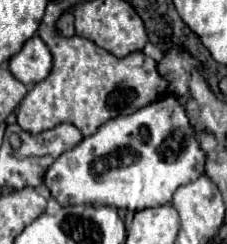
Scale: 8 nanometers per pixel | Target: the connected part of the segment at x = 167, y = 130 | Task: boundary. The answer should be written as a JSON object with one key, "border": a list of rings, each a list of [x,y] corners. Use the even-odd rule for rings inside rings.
{"border":[[[173,96],[153,102],[135,114],[105,122],[91,138],[63,152],[47,170],[45,186],[61,206],[103,204],[121,210],[143,210],[169,204],[173,192],[203,174],[205,154],[195,142],[195,130]]]}

